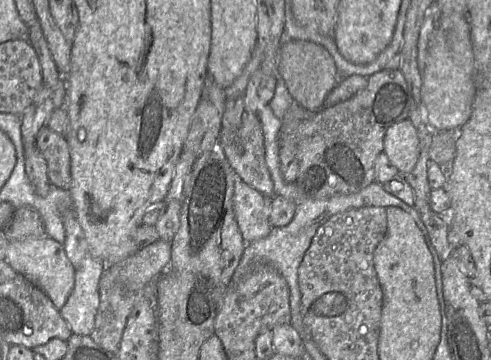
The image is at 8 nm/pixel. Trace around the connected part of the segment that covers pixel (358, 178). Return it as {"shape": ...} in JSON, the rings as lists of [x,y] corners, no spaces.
{"shape":[[[383,69],[379,72],[376,72],[368,77],[367,86],[357,92],[351,98],[336,104],[335,106],[322,108],[310,118],[304,119],[300,122],[289,122],[284,127],[281,126],[279,133],[279,146],[281,140],[289,140],[289,142],[295,147],[296,157],[299,163],[298,174],[295,180],[295,183],[299,187],[299,189],[309,198],[314,200],[323,200],[336,195],[347,195],[353,194],[361,191],[369,184],[375,182],[375,160],[377,156],[384,151],[384,138],[387,132],[387,129],[402,120],[405,120],[409,117],[411,106],[411,96],[408,90],[408,85],[405,80],[405,77],[400,69]]]}

